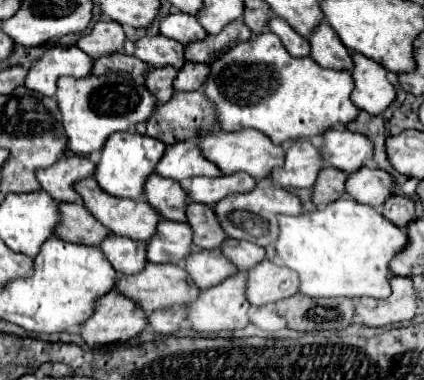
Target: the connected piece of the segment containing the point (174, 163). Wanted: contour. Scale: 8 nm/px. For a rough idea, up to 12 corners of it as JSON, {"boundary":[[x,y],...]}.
{"boundary":[[196,139],[174,143],[156,173],[180,183],[220,177]]}

